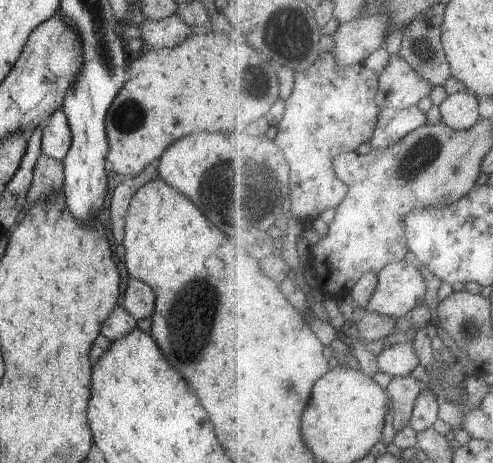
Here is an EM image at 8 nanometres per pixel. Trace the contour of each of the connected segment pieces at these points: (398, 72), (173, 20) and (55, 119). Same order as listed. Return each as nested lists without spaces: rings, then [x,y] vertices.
[[[393,53],[390,62],[381,73],[378,104],[384,109],[407,109],[418,106],[424,98],[436,90],[401,53]]]
[[[175,14],[157,21],[145,19],[139,27],[142,30],[140,38],[154,49],[174,48],[182,44],[196,30]]]
[[[54,111],[42,125],[41,152],[62,161],[71,147],[71,130],[64,112]]]

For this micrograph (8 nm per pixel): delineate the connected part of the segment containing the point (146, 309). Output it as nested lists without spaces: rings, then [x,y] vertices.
[[[130,279],[122,298],[122,306],[136,320],[150,318],[155,311],[155,292],[146,283]]]

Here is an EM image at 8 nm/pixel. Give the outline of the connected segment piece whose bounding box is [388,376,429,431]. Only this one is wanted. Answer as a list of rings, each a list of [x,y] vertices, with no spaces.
[[[414,376],[393,378],[388,393],[393,402],[394,423],[398,431],[413,424],[418,397],[428,389],[424,382],[416,380]]]

